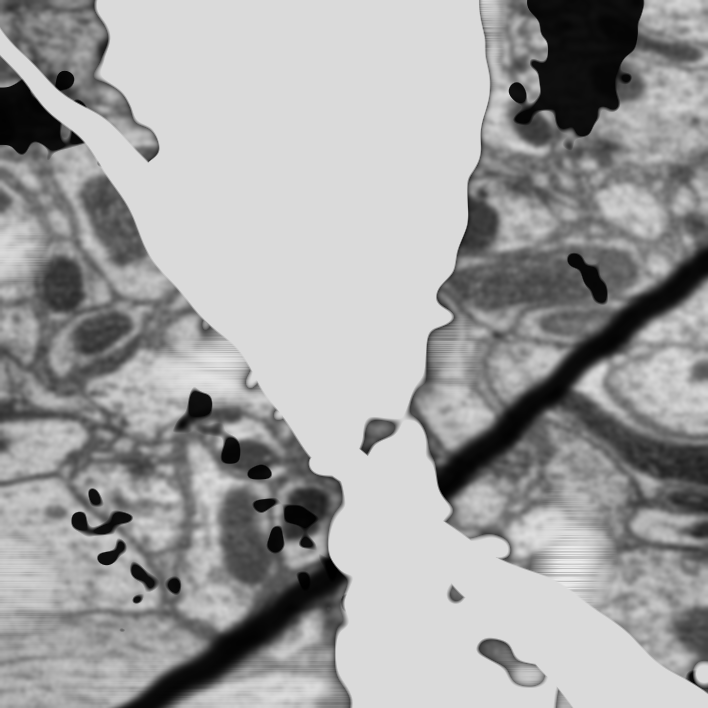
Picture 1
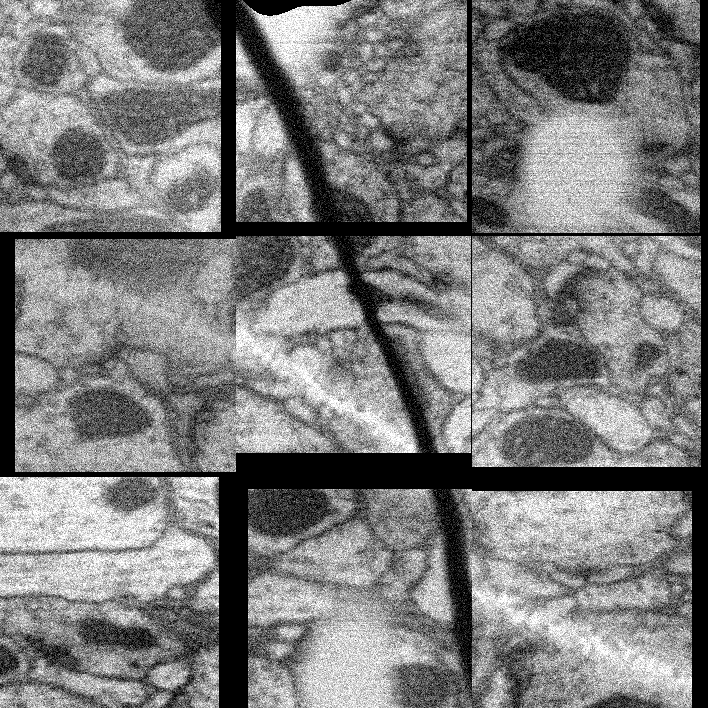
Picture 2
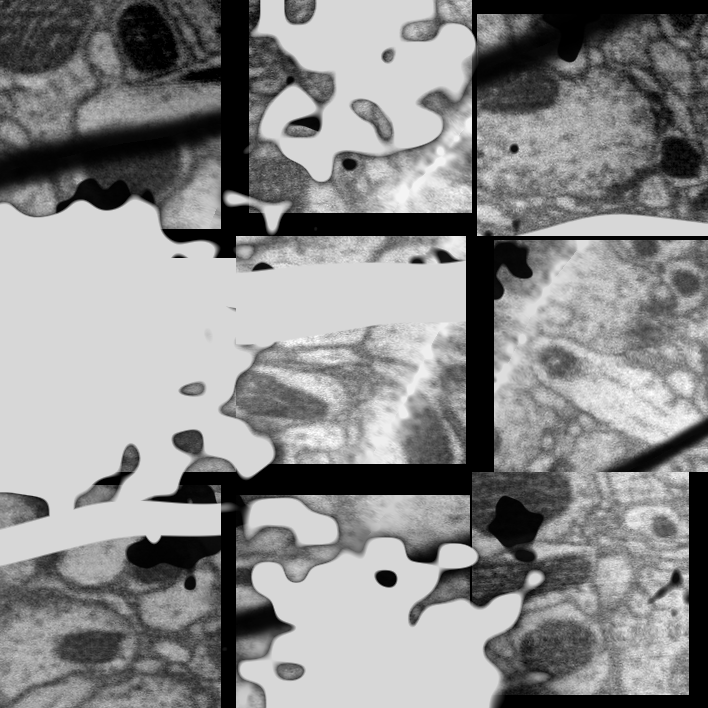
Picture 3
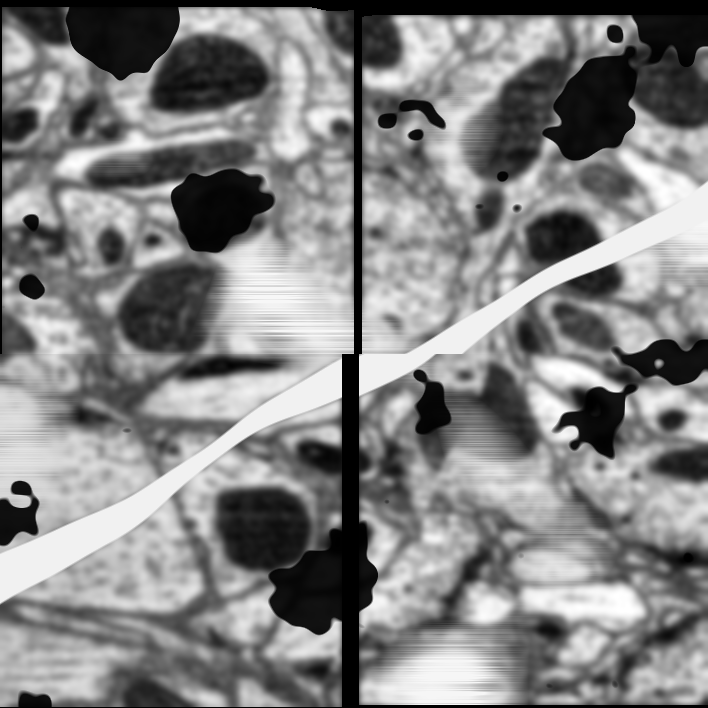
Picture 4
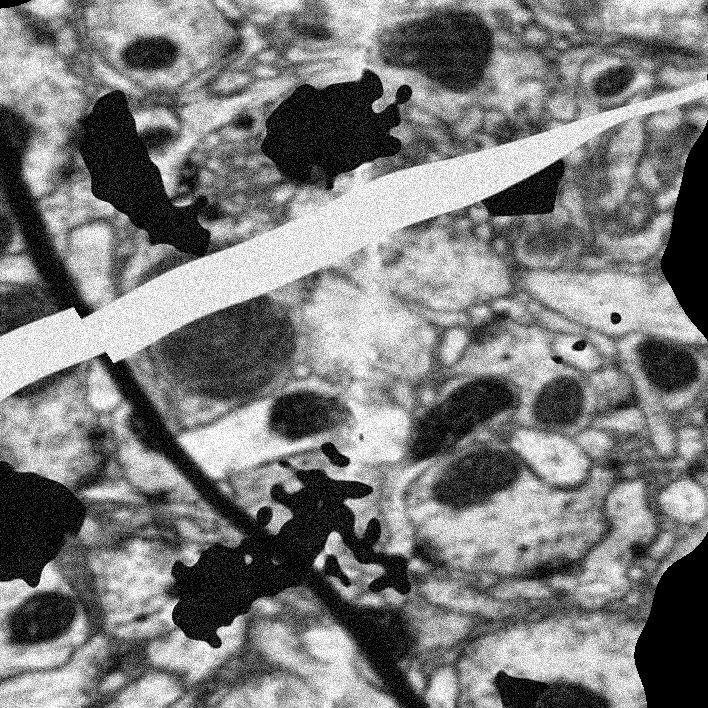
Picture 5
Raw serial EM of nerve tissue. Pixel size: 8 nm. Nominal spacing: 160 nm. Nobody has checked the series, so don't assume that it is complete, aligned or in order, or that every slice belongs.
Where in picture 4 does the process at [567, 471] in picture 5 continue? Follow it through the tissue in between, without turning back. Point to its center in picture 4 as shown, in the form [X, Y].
[673, 412]

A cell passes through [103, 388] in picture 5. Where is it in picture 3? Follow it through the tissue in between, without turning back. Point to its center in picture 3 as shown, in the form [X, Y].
[103, 53]

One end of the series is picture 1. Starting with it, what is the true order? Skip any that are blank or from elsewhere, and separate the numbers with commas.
1, 4, 3, 2, 5

